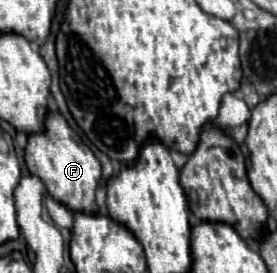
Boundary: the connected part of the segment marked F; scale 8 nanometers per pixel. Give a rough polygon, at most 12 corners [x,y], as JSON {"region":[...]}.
{"region":[[61,114],[25,164],[71,212],[95,214],[101,164]]}

